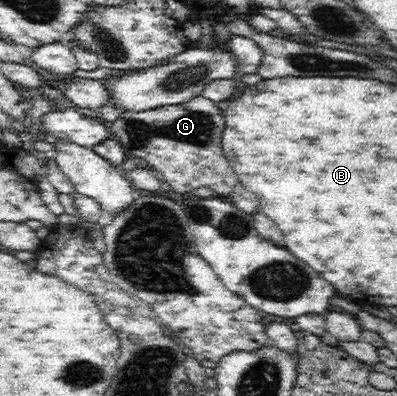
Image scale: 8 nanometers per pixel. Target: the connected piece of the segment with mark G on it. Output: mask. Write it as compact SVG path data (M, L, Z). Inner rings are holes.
M202 95L179 105L161 106L143 111L122 111L120 116L108 125L108 129L112 137L118 139L123 145L127 158L143 158L147 161L148 167L157 171L162 181L169 183L177 193L187 193L205 186L216 191L220 197L228 198L233 187L239 183L233 165L229 163L229 159L221 149L221 133L225 129L223 110L217 108L214 101Z

